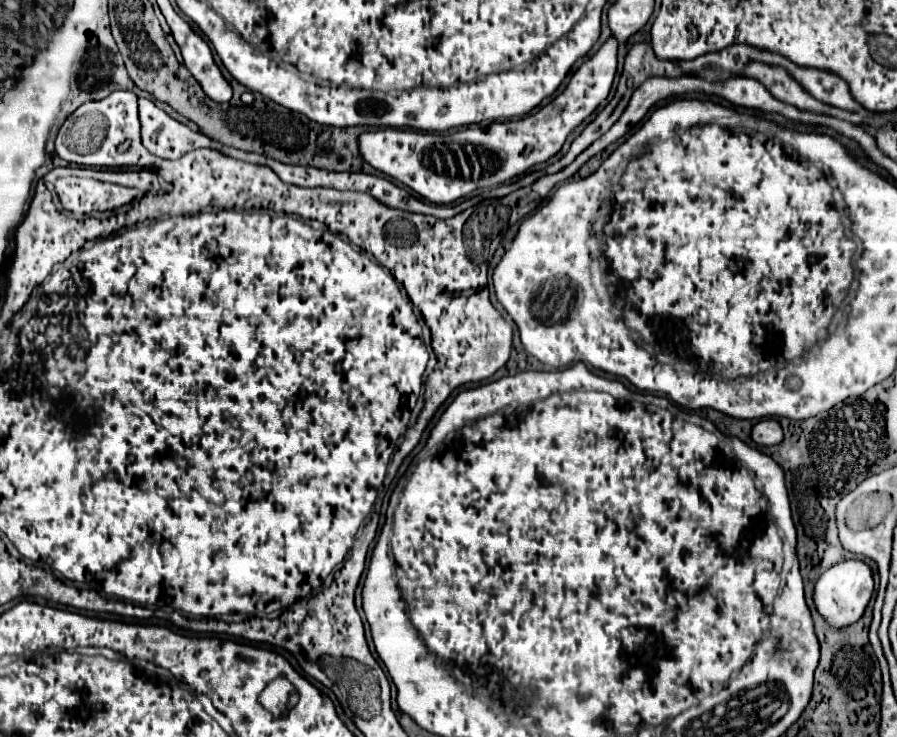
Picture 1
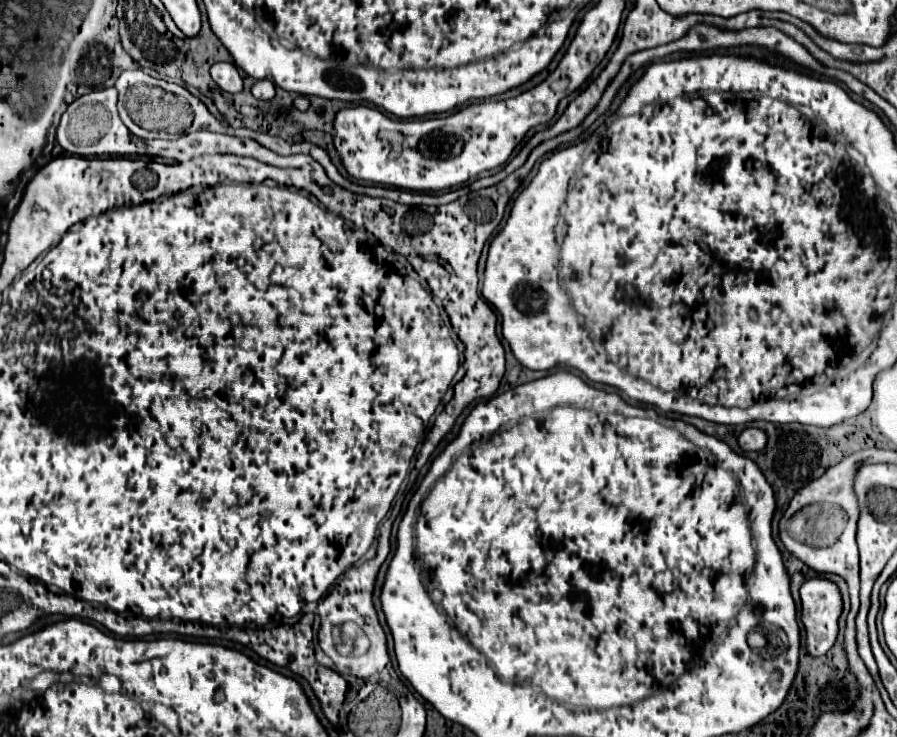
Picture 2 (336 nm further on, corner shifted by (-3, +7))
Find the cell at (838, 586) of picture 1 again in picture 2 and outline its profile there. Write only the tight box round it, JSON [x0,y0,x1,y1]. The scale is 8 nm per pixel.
[800,577,842,657]

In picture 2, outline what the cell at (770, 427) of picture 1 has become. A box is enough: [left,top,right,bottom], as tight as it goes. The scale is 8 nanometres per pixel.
[738,429,766,451]

